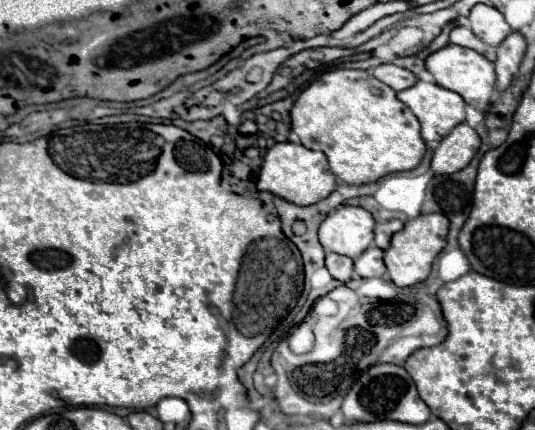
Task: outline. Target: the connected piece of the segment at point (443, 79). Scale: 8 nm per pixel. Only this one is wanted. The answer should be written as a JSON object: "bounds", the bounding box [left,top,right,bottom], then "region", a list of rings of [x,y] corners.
{"bounds":[425,45,495,111],"region":[[[447,45],[443,49],[439,49],[437,53],[431,53],[425,61],[427,71],[435,77],[435,83],[459,93],[467,105],[475,107],[477,111],[485,111],[493,99],[495,93],[495,71],[493,71],[493,63],[489,59],[485,59],[481,53],[471,51],[467,47],[459,47],[459,45]]]}

